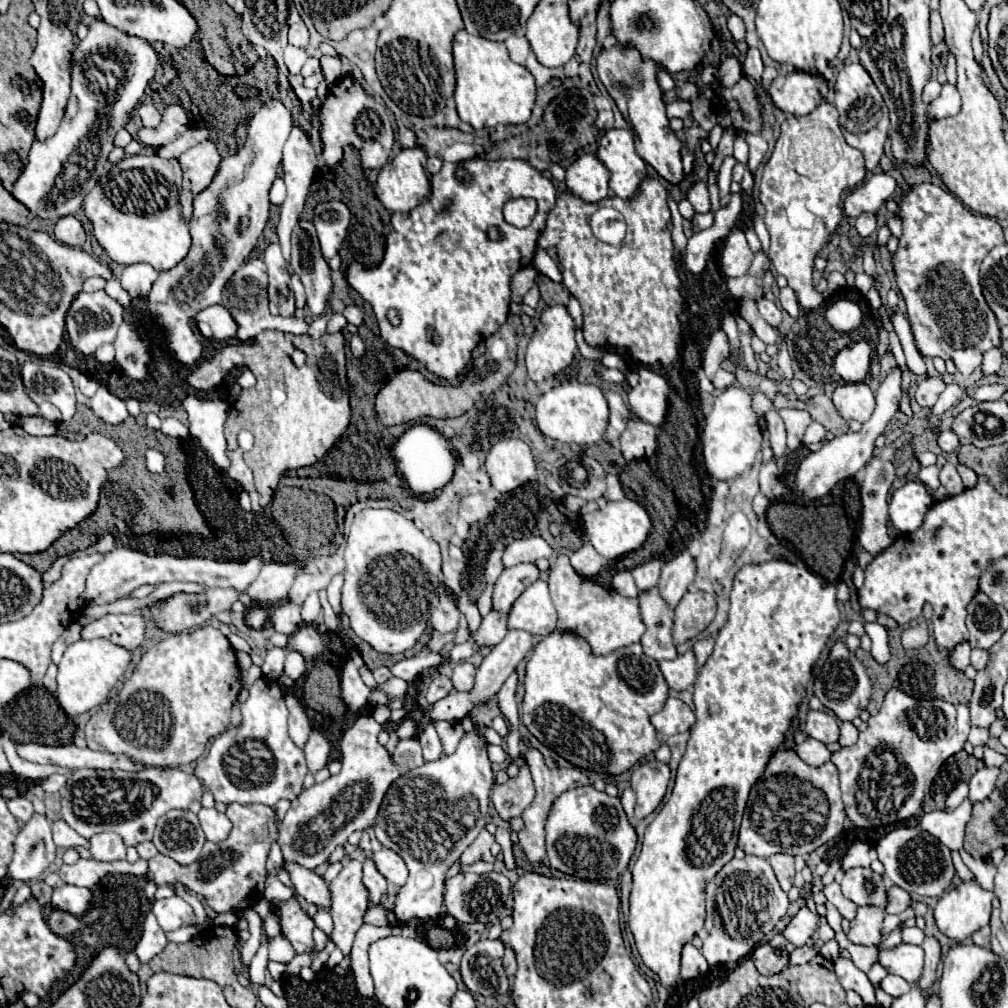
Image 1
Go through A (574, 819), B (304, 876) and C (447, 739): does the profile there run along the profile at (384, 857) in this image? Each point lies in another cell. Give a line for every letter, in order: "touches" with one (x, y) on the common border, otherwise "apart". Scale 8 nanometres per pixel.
A: apart
B: apart
C: apart

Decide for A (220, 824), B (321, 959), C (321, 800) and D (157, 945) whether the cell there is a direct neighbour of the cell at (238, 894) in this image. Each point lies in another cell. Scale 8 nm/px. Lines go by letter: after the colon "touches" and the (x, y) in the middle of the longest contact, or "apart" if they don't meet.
A: touches (228, 834)
B: apart
C: touches (277, 832)
D: apart

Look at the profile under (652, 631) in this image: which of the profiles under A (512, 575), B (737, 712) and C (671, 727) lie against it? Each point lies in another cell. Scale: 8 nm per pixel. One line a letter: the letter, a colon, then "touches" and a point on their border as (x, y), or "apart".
A: apart
B: apart
C: apart

